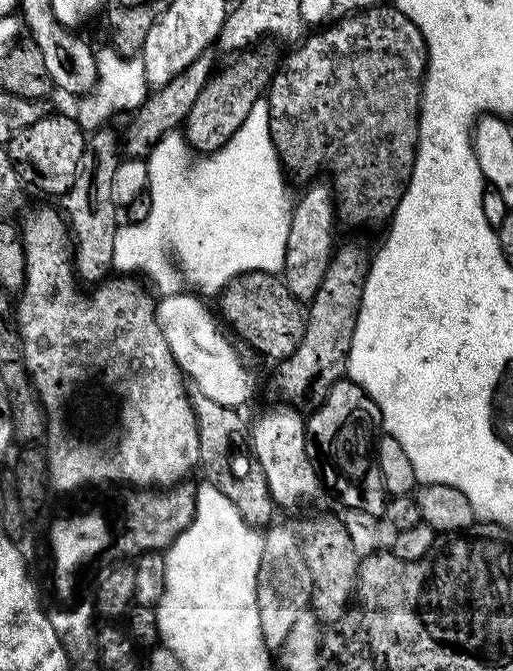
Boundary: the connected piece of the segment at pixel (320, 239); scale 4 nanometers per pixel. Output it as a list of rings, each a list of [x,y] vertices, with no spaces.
[[[320,182],[311,183],[314,185],[305,190],[304,197],[295,205],[282,271],[284,283],[301,302],[311,302],[315,299],[322,286],[322,278],[326,278],[326,270],[330,266],[334,245],[337,243],[335,232],[336,228],[338,229],[338,217],[334,194],[325,183],[316,183]]]

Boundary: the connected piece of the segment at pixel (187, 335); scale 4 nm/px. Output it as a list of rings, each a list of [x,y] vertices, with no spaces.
[[[183,292],[161,297],[156,307],[156,321],[181,372],[196,384],[202,396],[233,410],[251,398],[254,386],[241,356],[218,328],[213,311],[211,314],[202,301]]]

